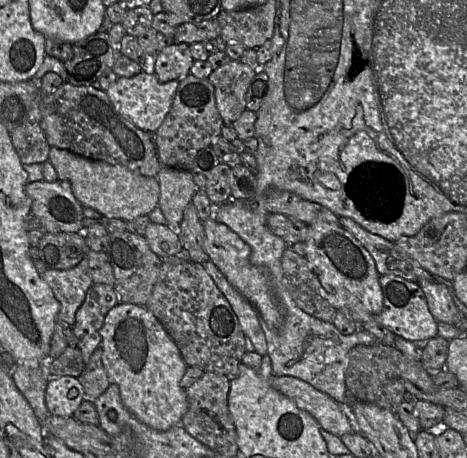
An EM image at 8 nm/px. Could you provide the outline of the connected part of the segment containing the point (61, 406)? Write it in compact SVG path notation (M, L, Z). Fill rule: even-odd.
M51 377L45 391L45 402L51 415L73 417L74 412L84 400L84 387L78 377ZM75 387L78 395L69 398L68 392Z

